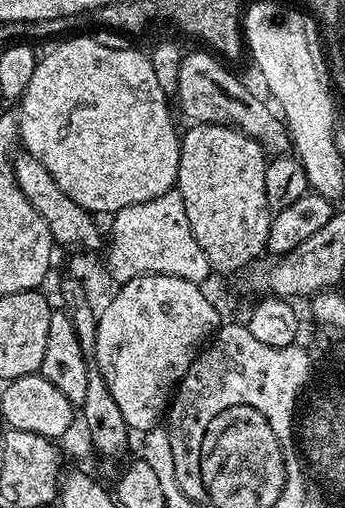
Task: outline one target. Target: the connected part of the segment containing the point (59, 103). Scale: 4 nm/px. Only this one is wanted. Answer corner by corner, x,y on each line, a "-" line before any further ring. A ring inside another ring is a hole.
74,37
71,41
61,40
57,49
52,49
48,54
41,56
34,67
34,76
30,78
30,87
26,87
23,97
19,98
18,120
20,122
19,144
23,152
34,155
50,176
74,203
78,203
93,215
111,215
122,211
122,207
130,207
134,203
146,203
150,199
158,199
158,195
173,192
178,175
178,159
180,158
181,134
176,133
176,125
172,122
172,113
168,110
169,98
158,87
158,79
154,78
152,58
147,52
139,53
136,49
119,49
116,45
107,45
104,41
95,41
92,37

